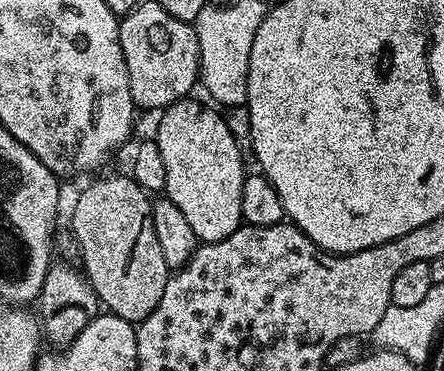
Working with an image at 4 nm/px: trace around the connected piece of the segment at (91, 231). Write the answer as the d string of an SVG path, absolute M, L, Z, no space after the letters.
M130 176L124 178L100 178L92 182L76 198L72 206L72 234L80 245L80 258L84 261L82 273L100 300L100 305L109 314L117 314L122 320L139 324L158 308L162 292L168 283L170 273L158 236L154 236L152 219L153 199L147 190Z

